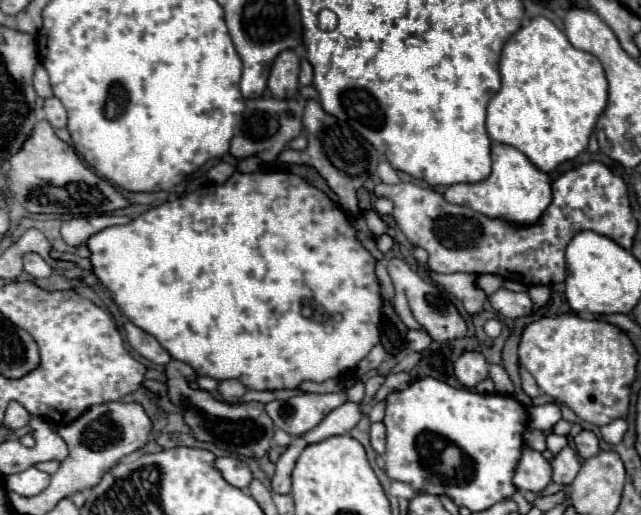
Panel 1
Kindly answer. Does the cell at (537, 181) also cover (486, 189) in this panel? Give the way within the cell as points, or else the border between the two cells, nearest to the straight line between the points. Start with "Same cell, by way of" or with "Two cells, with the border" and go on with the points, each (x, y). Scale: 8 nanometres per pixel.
Same cell, by way of (529, 203), (494, 191)

